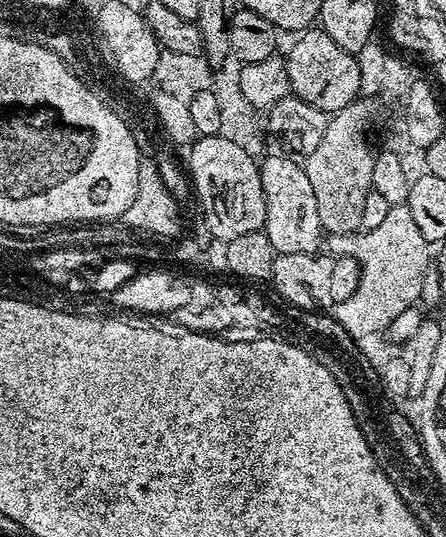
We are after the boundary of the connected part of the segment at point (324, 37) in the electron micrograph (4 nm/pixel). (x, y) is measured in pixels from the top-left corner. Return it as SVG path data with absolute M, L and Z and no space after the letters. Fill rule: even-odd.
M311 27L299 37L302 38L291 47L290 54L284 57L291 94L329 115L358 100L361 83L357 56L344 52L332 39L332 35L320 27Z

